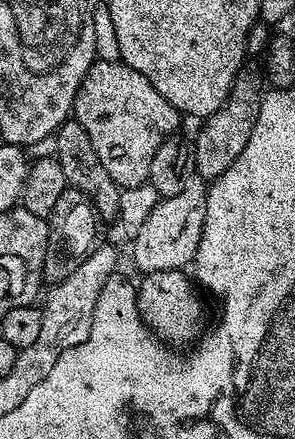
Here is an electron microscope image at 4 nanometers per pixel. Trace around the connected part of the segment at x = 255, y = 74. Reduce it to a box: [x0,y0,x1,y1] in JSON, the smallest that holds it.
[192,66,266,180]

